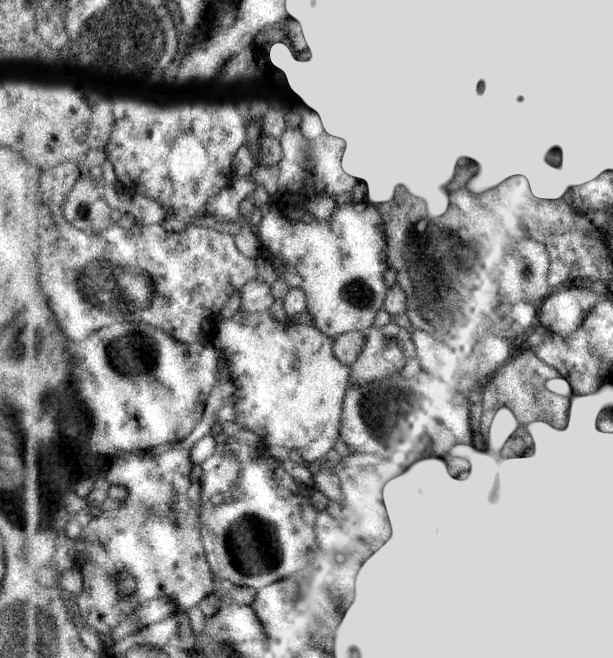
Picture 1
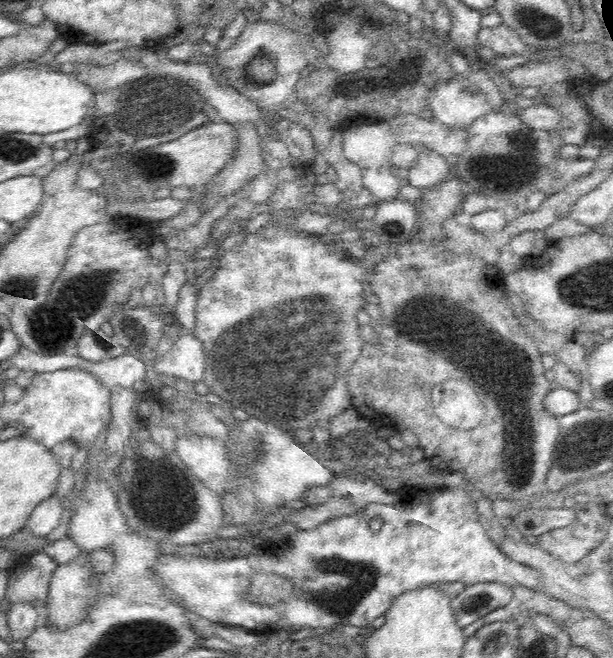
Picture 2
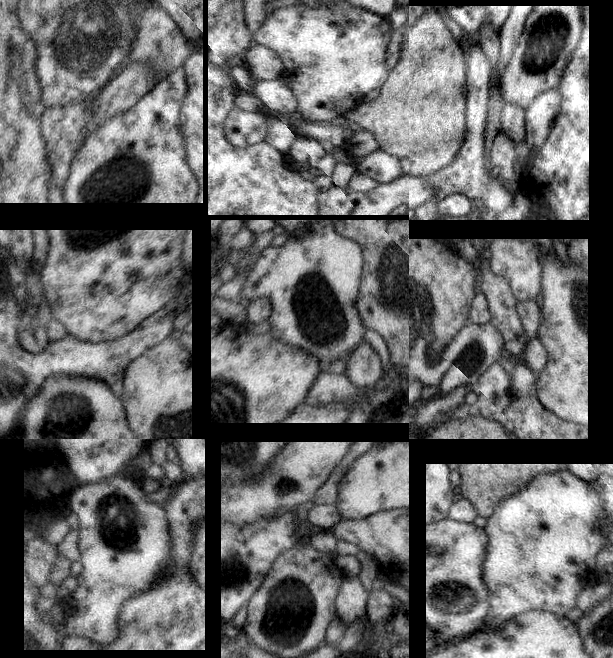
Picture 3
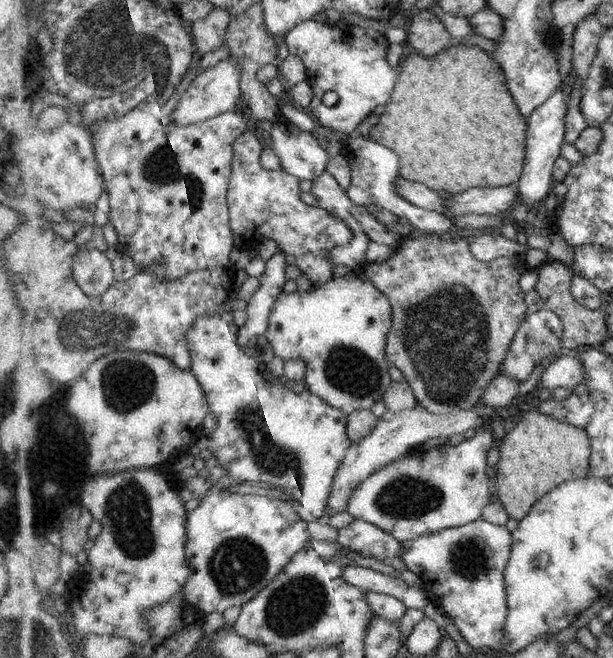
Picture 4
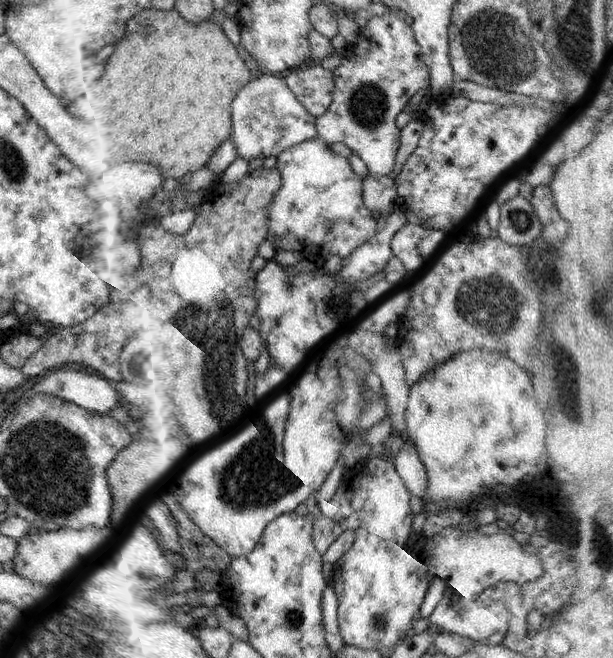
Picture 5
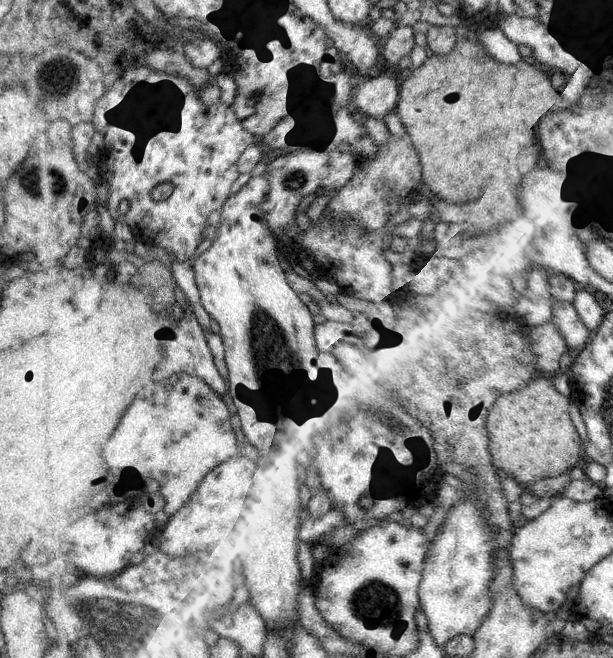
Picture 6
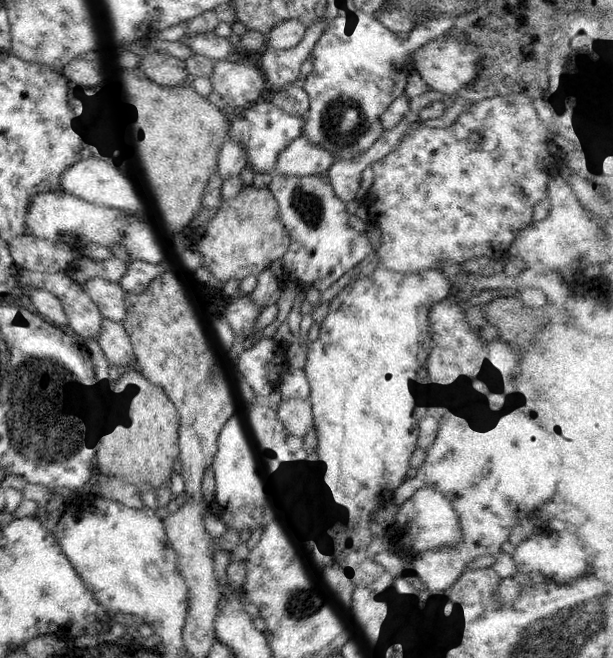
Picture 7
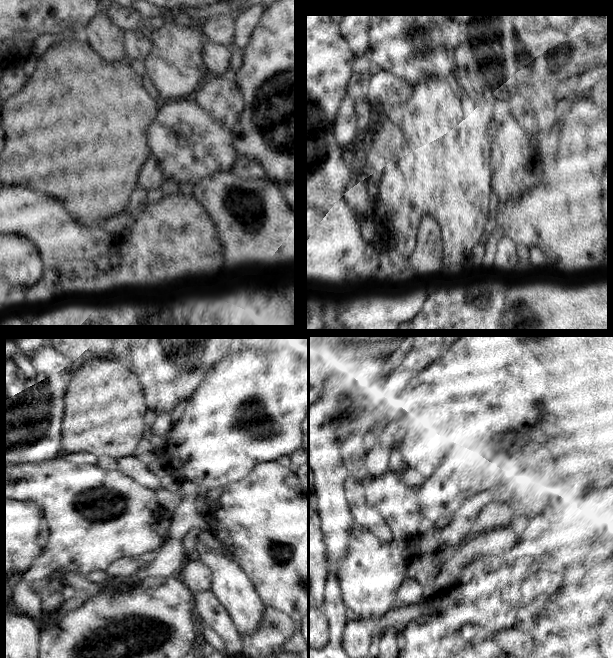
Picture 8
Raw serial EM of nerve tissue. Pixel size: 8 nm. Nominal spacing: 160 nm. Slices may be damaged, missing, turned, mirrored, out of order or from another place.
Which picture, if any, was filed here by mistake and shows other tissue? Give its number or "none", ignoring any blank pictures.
2

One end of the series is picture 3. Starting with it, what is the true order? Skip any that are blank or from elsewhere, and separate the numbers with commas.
3, 4, 1, 5, 8, 7, 6

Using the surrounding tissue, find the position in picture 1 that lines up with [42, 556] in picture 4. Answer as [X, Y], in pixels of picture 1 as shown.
[47, 526]

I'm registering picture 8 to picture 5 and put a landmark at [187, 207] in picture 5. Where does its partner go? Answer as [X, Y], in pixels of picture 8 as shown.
[104, 243]

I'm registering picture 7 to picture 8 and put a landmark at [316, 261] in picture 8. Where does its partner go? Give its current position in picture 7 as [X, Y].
[315, 244]

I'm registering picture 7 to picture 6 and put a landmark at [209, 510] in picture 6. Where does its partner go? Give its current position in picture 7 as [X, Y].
[450, 535]

